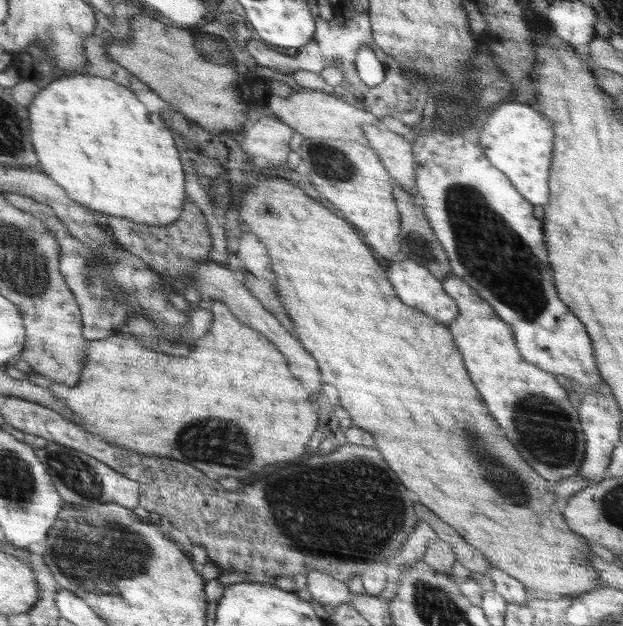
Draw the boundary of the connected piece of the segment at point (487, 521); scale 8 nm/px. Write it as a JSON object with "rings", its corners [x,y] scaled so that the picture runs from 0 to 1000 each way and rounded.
{"rings":[[[445,280],[409,288],[406,300],[390,304],[384,348],[429,393],[435,435],[448,447],[440,462],[477,527],[480,546],[502,565],[512,591],[518,591],[515,607],[541,620],[544,642],[560,658],[568,682],[599,693],[602,712],[647,776],[666,783],[673,802],[769,877],[788,903],[838,930],[862,955],[884,960],[955,938],[971,939],[955,907],[945,904],[949,888],[958,888],[942,877],[945,863],[910,840],[891,808],[886,772],[856,754],[830,719],[820,716],[811,687],[785,661],[756,613],[719,522],[634,476],[618,431],[605,422],[600,404],[596,406],[599,399],[583,390],[576,371],[520,326],[499,318],[486,302]]]}

